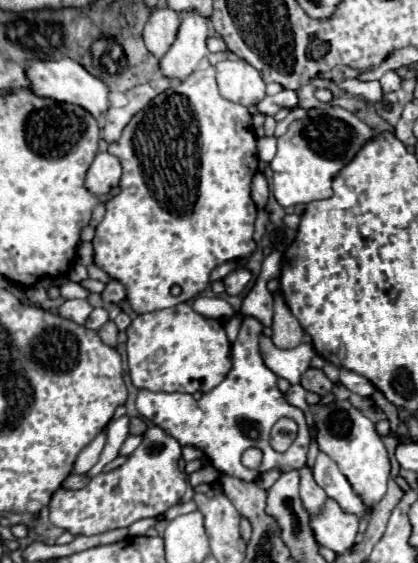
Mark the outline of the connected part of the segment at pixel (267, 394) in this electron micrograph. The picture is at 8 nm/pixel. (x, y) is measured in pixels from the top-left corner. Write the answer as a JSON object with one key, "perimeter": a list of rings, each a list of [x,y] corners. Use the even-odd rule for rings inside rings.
{"perimeter":[[[244,317],[238,339],[232,343],[232,373],[228,373],[228,377],[216,389],[204,393],[198,401],[188,393],[154,393],[146,389],[142,389],[136,399],[136,407],[142,417],[164,429],[180,445],[194,445],[206,451],[210,463],[220,473],[232,473],[242,481],[256,481],[260,473],[274,467],[280,467],[282,471],[304,467],[310,445],[304,413],[284,399],[276,383],[278,377],[264,365],[258,345],[260,333],[260,321],[254,317]],[[280,417],[290,417],[298,423],[298,437],[284,453],[278,453],[270,447],[270,429]],[[250,447],[256,447],[264,453],[260,469],[246,469],[240,461],[242,453]]]}

